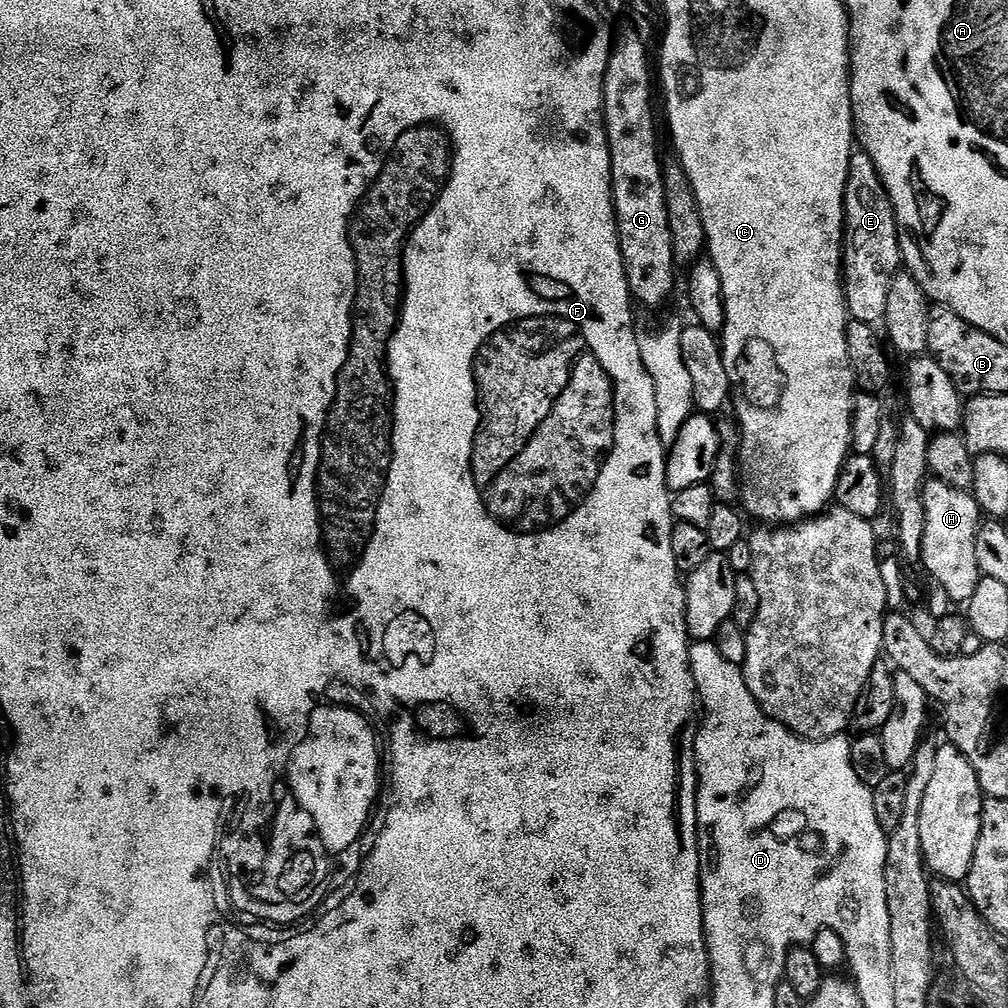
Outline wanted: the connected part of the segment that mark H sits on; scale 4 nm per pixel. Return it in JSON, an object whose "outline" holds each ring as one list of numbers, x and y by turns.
{"outline":[[935,478,924,481,923,497,924,509,926,510,926,534,922,538,919,563,924,564,925,570,932,575,931,583,935,587,946,590,948,599,953,605,967,605,968,600,974,598,974,590,978,590,978,582,982,578,974,554,974,538,982,523,982,513,978,502,972,497,971,491,963,492]]}

